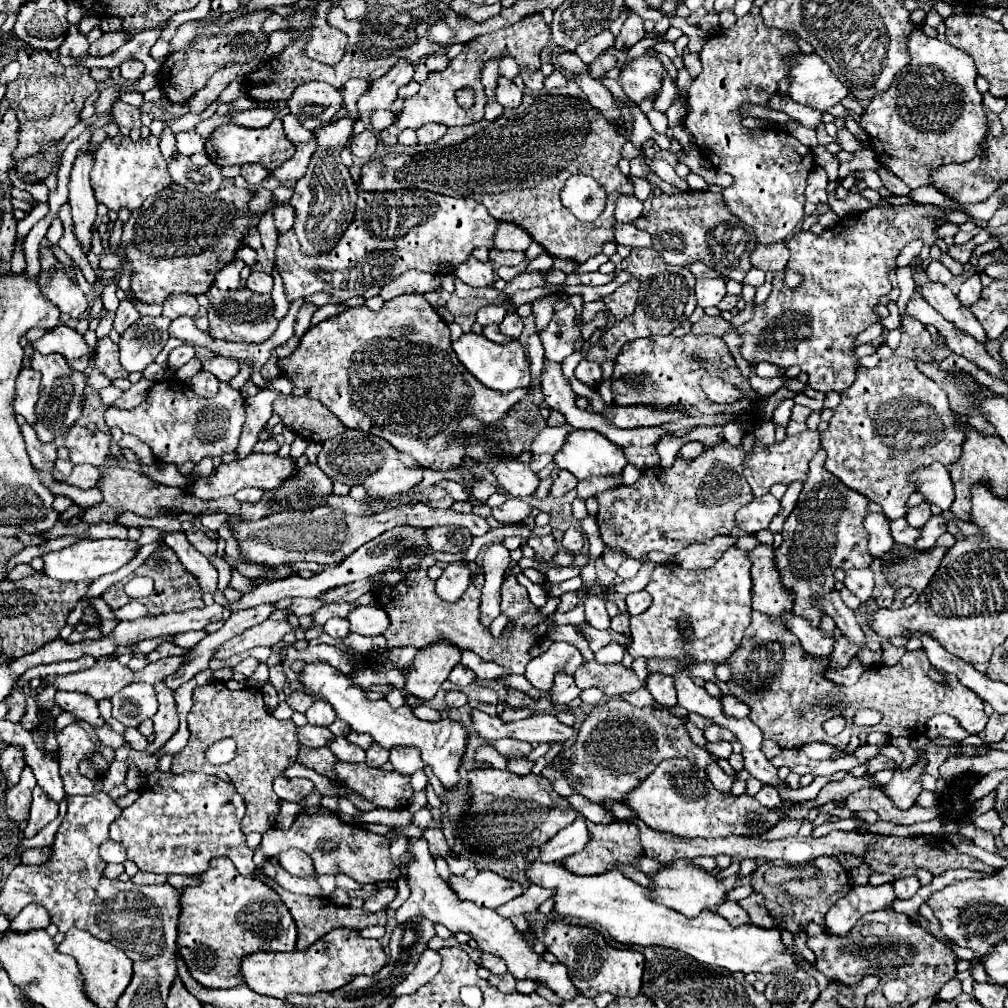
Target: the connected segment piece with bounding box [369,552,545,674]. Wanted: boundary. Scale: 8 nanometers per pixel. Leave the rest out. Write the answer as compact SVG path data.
M409 552L405 558L401 558L399 570L403 570L405 576L393 586L381 582L381 574L369 578L369 582L373 584L371 592L373 592L379 608L385 610L385 614L389 616L389 622L391 622L389 628L383 632L389 648L407 648L407 646L423 648L423 646L431 644L433 640L449 640L451 644L459 646L461 650L473 650L483 660L491 660L499 666L505 666L511 674L523 674L525 666L531 660L529 650L537 642L537 638L533 638L531 630L533 630L533 626L543 622L545 616L537 614L537 608L529 602L527 592L517 582L517 578L507 576L507 580L503 582L503 592L501 592L501 598L503 598L501 612L505 612L509 616L509 620L517 620L517 624L513 628L513 636L509 640L503 640L501 636L493 638L491 632L487 628L483 628L479 622L479 596L481 596L483 576L475 574L471 578L469 588L461 596L461 600L449 604L437 596L435 582L427 576L427 570L417 568L421 564L421 558L423 558L423 554L417 554L417 552Z

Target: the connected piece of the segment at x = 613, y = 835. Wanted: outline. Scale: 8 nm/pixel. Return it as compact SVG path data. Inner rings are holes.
M587 822L587 828L589 828L589 844L573 854L573 856L567 856L565 860L561 860L561 864L573 872L573 874L603 874L605 870L611 870L613 866L617 864L637 864L635 858L641 856L641 844L639 844L639 832L637 832L637 826L635 824L627 824L627 822L611 822L611 824L593 824L593 822Z

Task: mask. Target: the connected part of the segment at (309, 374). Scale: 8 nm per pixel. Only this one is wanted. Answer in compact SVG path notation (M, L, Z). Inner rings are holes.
M413 294L385 302L379 312L373 312L367 306L357 306L319 322L303 334L297 350L289 358L277 360L277 368L293 382L293 394L319 400L347 428L385 438L397 450L411 454L417 464L431 470L449 470L463 462L461 446L445 448L447 436L455 430L461 418L477 416L485 420L485 424L493 424L503 418L517 400L527 396L525 388L503 394L489 390L475 380L455 356L449 328L437 310L423 296Z

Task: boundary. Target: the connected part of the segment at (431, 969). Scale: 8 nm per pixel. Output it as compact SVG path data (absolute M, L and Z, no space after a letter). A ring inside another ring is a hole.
M425 950L423 954L421 954L421 958L419 958L419 962L417 962L417 966L413 968L413 972L397 986L397 988L393 988L393 992L391 992L391 996L395 996L395 998L399 998L399 996L403 996L403 994L413 994L419 986L423 986L425 982L429 982L437 972L439 972L439 966L441 964L441 956L435 952L435 950Z

